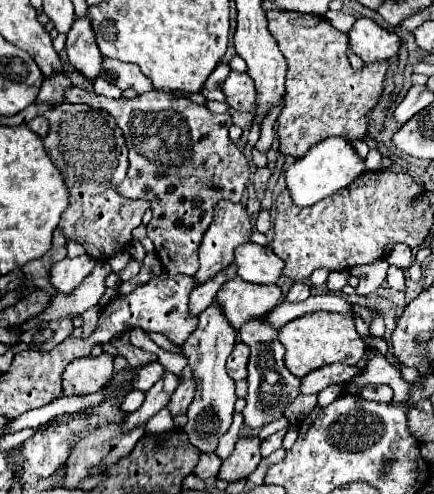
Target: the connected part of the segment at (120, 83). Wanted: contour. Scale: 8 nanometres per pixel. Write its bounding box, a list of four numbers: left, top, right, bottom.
[101,57,153,95]

